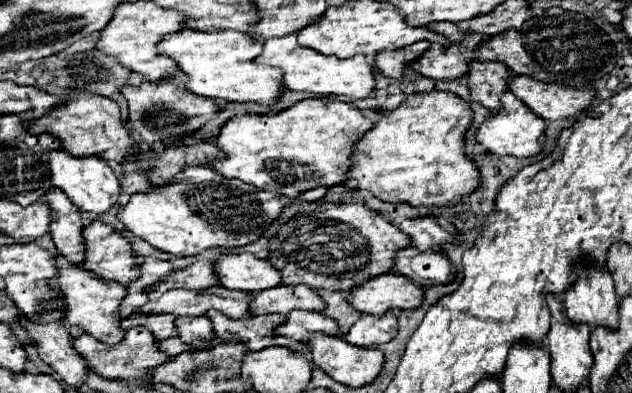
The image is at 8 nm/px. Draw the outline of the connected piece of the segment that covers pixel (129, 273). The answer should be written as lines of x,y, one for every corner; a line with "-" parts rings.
94,220
84,226
84,262
78,268
92,270
100,278
128,284
138,278
140,260
130,252
130,244
112,226

